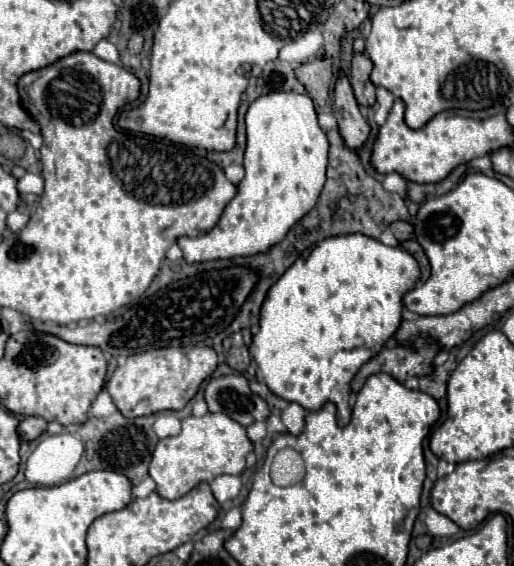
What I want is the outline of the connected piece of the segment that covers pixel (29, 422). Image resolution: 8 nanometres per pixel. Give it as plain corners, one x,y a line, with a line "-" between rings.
25,417
21,423
19,423
19,437
25,439
25,441
35,441
39,439
45,431
47,431
47,421
41,419
41,417

